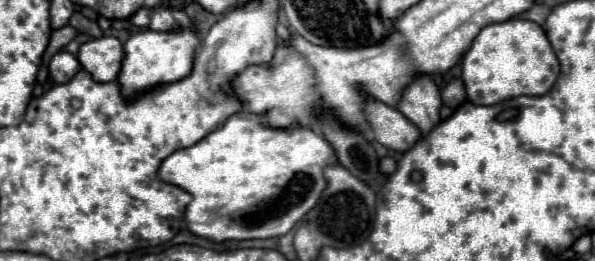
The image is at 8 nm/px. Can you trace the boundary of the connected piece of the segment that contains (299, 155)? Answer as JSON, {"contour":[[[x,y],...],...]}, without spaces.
{"contour":[[[238,111],[234,113],[232,117],[228,117],[228,121],[214,129],[212,133],[208,133],[204,139],[200,139],[196,145],[192,147],[186,147],[186,149],[180,149],[180,151],[174,151],[168,159],[162,161],[160,165],[160,171],[158,171],[158,177],[164,181],[164,183],[170,183],[170,185],[176,185],[180,189],[184,189],[186,193],[192,195],[192,201],[188,203],[186,207],[186,213],[184,213],[184,225],[188,227],[188,231],[192,231],[194,235],[198,237],[204,237],[204,239],[210,239],[210,241],[216,241],[216,243],[222,243],[222,241],[242,241],[242,239],[268,239],[268,237],[280,237],[280,235],[286,235],[296,223],[298,219],[302,219],[320,199],[320,193],[324,191],[326,183],[324,183],[324,175],[322,175],[322,169],[328,165],[328,163],[336,163],[336,157],[332,155],[332,147],[328,147],[328,141],[318,135],[314,129],[310,127],[288,127],[288,131],[268,131],[268,127],[264,127],[264,123],[260,123],[260,119],[256,119],[256,115],[252,115],[250,111]]]}

